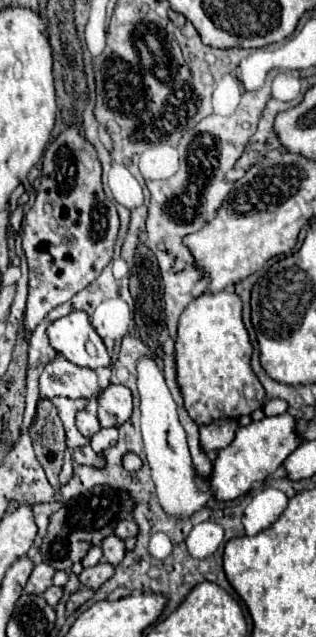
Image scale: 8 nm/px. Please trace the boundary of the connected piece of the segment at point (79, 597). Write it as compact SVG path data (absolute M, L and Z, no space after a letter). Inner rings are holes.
M80 586L80 588L78 588L78 590L68 598L68 602L66 602L66 610L68 610L68 612L78 610L86 600L90 600L90 598L92 598L92 594L94 594L94 590L92 590L92 588Z

